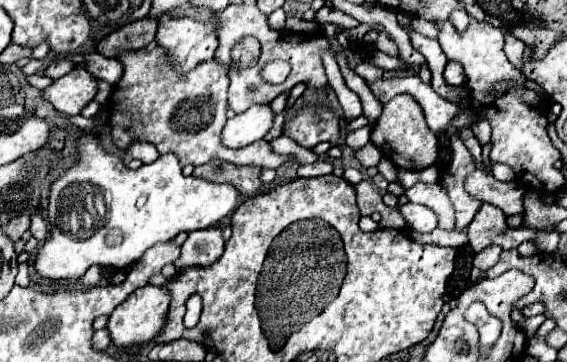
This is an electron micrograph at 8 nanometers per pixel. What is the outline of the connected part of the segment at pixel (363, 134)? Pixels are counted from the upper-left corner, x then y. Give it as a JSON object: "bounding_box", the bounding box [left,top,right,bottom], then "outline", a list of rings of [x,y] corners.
{"bounding_box":[345,125,371,151],"outline":[[[371,125],[361,127],[361,129],[353,131],[353,133],[349,133],[349,135],[345,137],[345,143],[355,151],[355,149],[363,147],[365,143],[369,143],[369,135],[371,135]]]}

